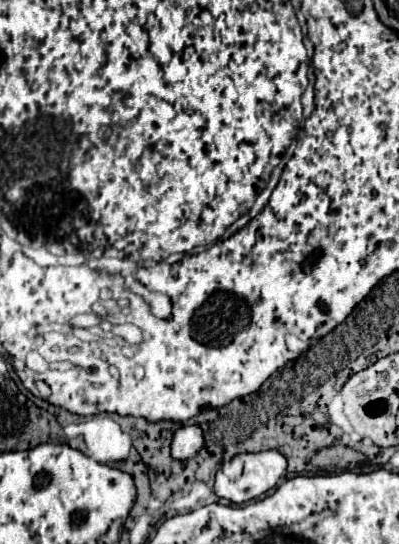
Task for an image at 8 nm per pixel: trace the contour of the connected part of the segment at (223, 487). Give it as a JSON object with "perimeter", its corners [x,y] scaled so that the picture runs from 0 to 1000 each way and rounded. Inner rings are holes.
{"perimeter":[[[689,825],[619,833],[609,836],[609,873],[599,881],[574,881],[559,866],[544,866],[539,906],[584,925],[614,925],[684,899],[714,866],[719,844]]]}

